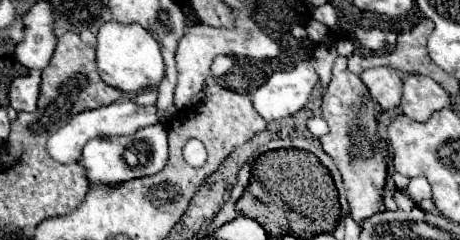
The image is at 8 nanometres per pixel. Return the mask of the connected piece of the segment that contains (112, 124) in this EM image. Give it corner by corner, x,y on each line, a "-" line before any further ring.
129,99
123,101
115,101
107,107
99,107
99,109
91,109
91,111
83,111
79,115
75,115
67,125
63,125
61,129
57,129
49,141
47,141
47,151
49,155
59,161
59,163
75,163
81,157
81,149
85,147
87,141
97,139
97,137
113,137
113,135
131,135
147,125
155,125
157,123
157,113
155,107
141,107
135,105

